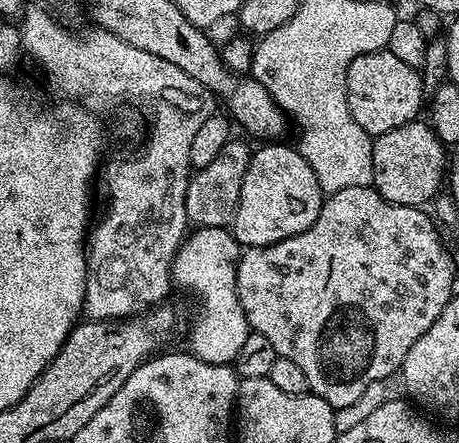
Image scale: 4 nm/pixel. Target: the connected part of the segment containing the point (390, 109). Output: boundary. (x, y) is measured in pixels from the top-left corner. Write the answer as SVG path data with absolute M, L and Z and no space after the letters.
M389 49L364 53L348 65L346 100L348 101L348 109L352 109L352 117L356 121L356 125L360 125L360 129L367 131L371 137L388 133L405 123L413 123L419 118L418 110L421 107L423 110L424 107L422 77L419 68L404 65L404 61L400 61L400 57L393 55Z

